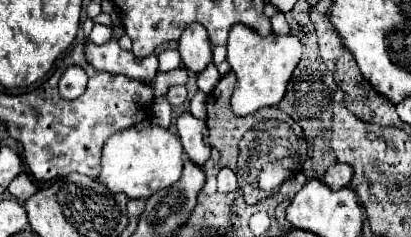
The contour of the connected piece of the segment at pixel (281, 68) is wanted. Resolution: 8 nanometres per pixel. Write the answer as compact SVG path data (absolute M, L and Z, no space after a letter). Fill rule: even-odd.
M236 23L230 29L226 47L228 47L228 63L238 77L236 89L232 95L232 111L244 117L244 115L252 115L262 107L278 105L286 93L286 85L292 77L292 71L302 57L300 39L290 33L288 35L270 33L262 37L254 29L244 27L242 23Z

